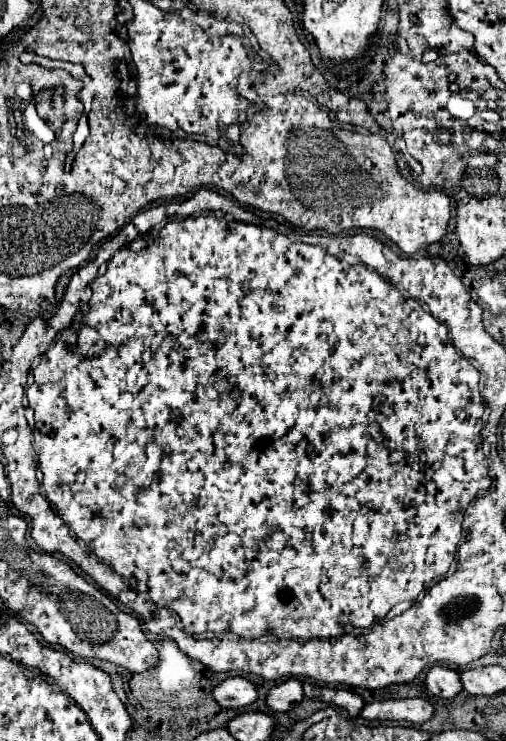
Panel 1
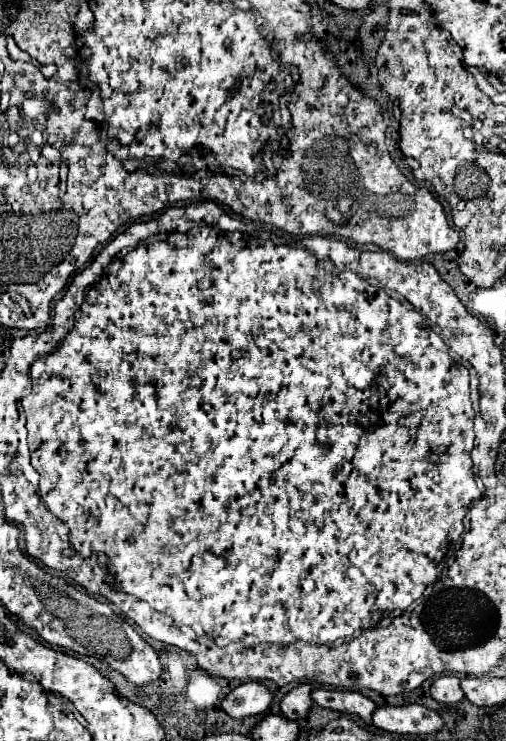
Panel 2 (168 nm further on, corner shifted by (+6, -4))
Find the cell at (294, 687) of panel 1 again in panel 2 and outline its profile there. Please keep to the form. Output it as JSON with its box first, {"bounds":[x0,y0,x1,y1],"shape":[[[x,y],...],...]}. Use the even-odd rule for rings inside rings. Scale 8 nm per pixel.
{"bounds":[281,683,313,721],"shape":[[[303,683],[303,685],[295,687],[281,701],[281,711],[291,721],[307,717],[311,707],[313,707],[313,699],[311,699],[311,685],[309,683]]]}

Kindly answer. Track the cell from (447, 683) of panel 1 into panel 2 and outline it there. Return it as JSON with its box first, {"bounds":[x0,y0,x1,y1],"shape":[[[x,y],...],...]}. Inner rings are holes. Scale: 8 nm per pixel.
{"bounds":[431,675,465,705],"shape":[[[455,675],[437,677],[431,685],[431,697],[439,703],[445,703],[445,705],[459,703],[465,697],[463,689],[459,687],[459,677],[455,677]]]}

